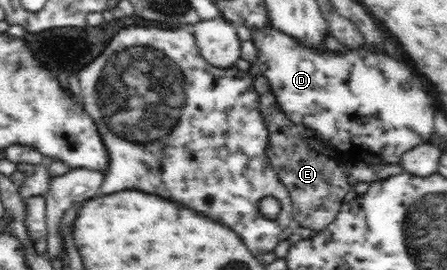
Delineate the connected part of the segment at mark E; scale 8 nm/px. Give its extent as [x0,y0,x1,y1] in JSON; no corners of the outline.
[248,63,352,231]

